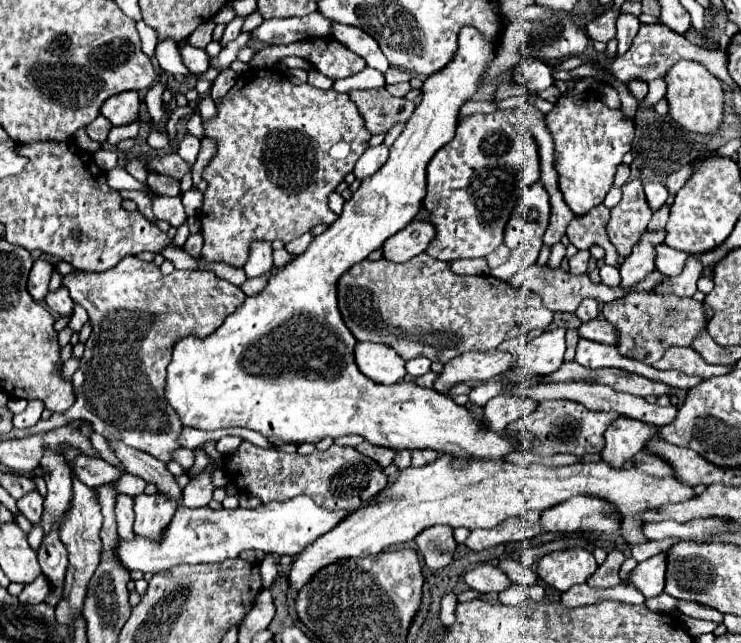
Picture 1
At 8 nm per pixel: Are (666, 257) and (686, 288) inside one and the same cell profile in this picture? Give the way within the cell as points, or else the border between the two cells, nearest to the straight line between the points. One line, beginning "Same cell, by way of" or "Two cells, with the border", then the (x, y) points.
Two cells, with the border (666, 277), (675, 277), (681, 274), (681, 272), (683, 272), (683, 268), (685, 267), (688, 255)

